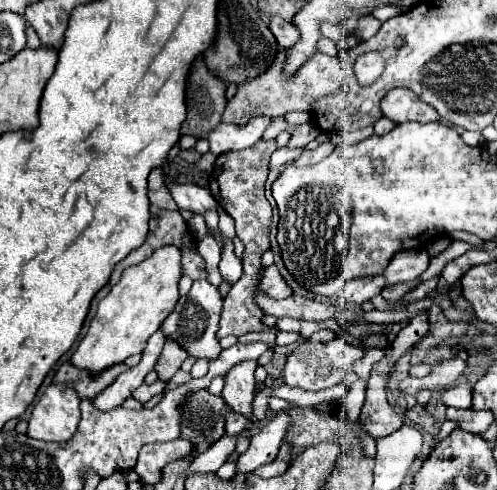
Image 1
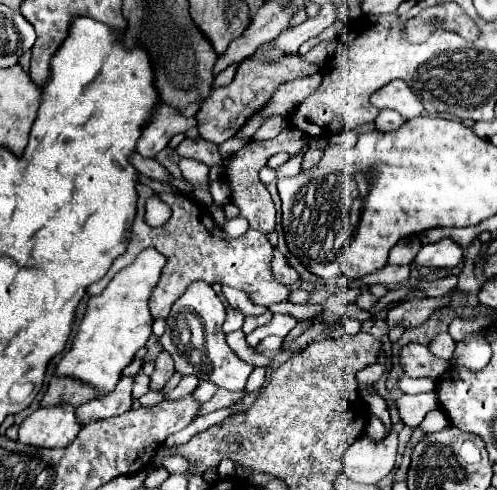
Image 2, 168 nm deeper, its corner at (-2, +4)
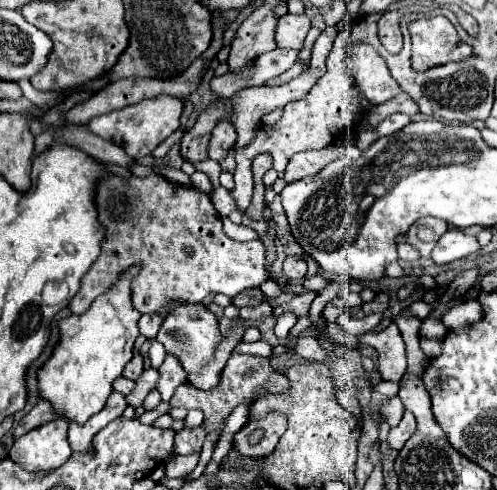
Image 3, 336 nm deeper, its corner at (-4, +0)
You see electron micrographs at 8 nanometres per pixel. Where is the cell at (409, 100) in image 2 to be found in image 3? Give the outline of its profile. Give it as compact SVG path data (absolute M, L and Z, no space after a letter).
M350 42L348 44L348 66L356 76L360 92L374 104L384 104L392 100L402 88L390 76L386 62L370 44Z

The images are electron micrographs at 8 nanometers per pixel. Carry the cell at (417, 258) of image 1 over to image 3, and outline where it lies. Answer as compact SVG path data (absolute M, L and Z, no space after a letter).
M448 230L446 234L440 236L436 248L432 250L432 260L436 264L450 264L454 260L460 260L460 258L466 258L468 254L476 252L480 248L478 240L474 236L468 236L464 234L462 230Z

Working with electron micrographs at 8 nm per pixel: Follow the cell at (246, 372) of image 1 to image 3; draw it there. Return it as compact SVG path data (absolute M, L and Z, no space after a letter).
M182 304L174 310L170 310L170 316L164 318L156 340L164 344L166 352L178 356L186 372L196 372L202 368L214 354L216 346L222 340L222 334L218 330L218 318L206 310L202 304Z

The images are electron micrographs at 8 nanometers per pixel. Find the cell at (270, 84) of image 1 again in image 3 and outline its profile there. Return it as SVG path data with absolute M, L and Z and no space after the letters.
M222 120L218 122L218 126L212 130L212 138L210 138L210 146L208 146L208 158L220 162L222 158L228 156L228 152L234 148L236 144L236 130L230 122Z

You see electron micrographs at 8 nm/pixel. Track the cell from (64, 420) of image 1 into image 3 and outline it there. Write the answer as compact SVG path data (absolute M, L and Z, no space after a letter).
M64 418L46 422L14 440L8 458L28 472L54 470L62 466L72 454L66 432L68 422Z

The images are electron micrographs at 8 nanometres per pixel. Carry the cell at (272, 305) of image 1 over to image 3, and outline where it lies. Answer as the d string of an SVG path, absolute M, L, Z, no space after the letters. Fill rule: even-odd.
M108 174L96 186L94 204L108 240L104 240L98 260L82 278L80 290L68 302L72 314L86 312L96 296L112 288L120 274L138 262L142 268L130 286L132 304L140 314L168 316L170 310L166 304L170 300L202 302L212 292L222 292L232 298L266 280L262 242L236 242L228 238L210 196L198 188L172 184L158 174L146 178L130 176L124 180ZM184 246L192 248L192 256L184 254Z

